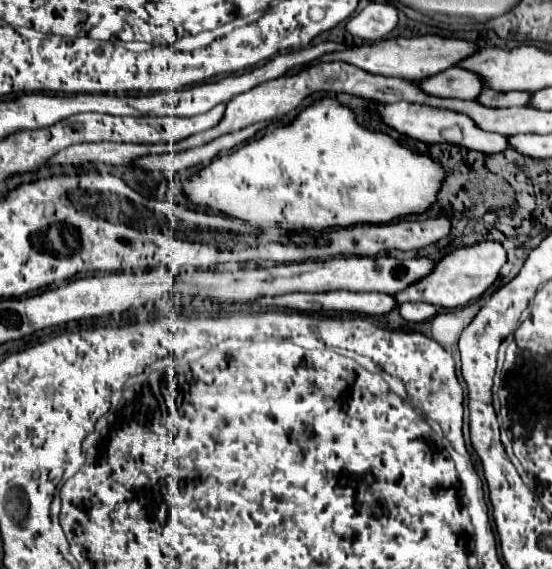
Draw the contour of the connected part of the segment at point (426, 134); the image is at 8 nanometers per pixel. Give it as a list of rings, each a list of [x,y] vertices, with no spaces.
[[[406,101],[392,103],[392,105],[370,105],[368,111],[378,115],[384,121],[386,127],[390,127],[390,129],[394,129],[400,135],[406,135],[410,139],[422,141],[422,143],[450,143],[450,145],[468,147],[472,151],[480,151],[480,153],[486,153],[486,155],[500,153],[508,147],[504,135],[480,131],[478,127],[474,127],[472,121],[468,121],[466,115],[460,115],[460,113],[454,113],[454,111],[444,111],[444,109],[434,109],[434,107],[424,107],[424,105],[412,105],[412,103],[406,103]]]

